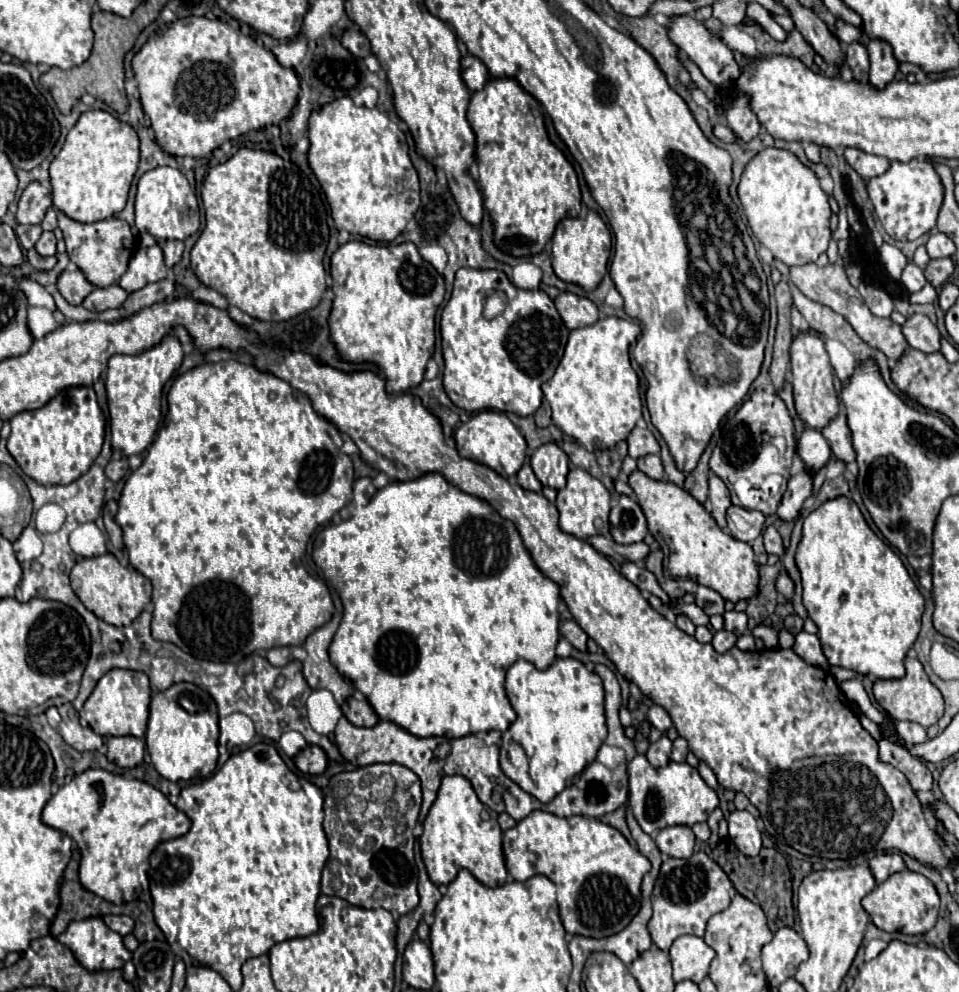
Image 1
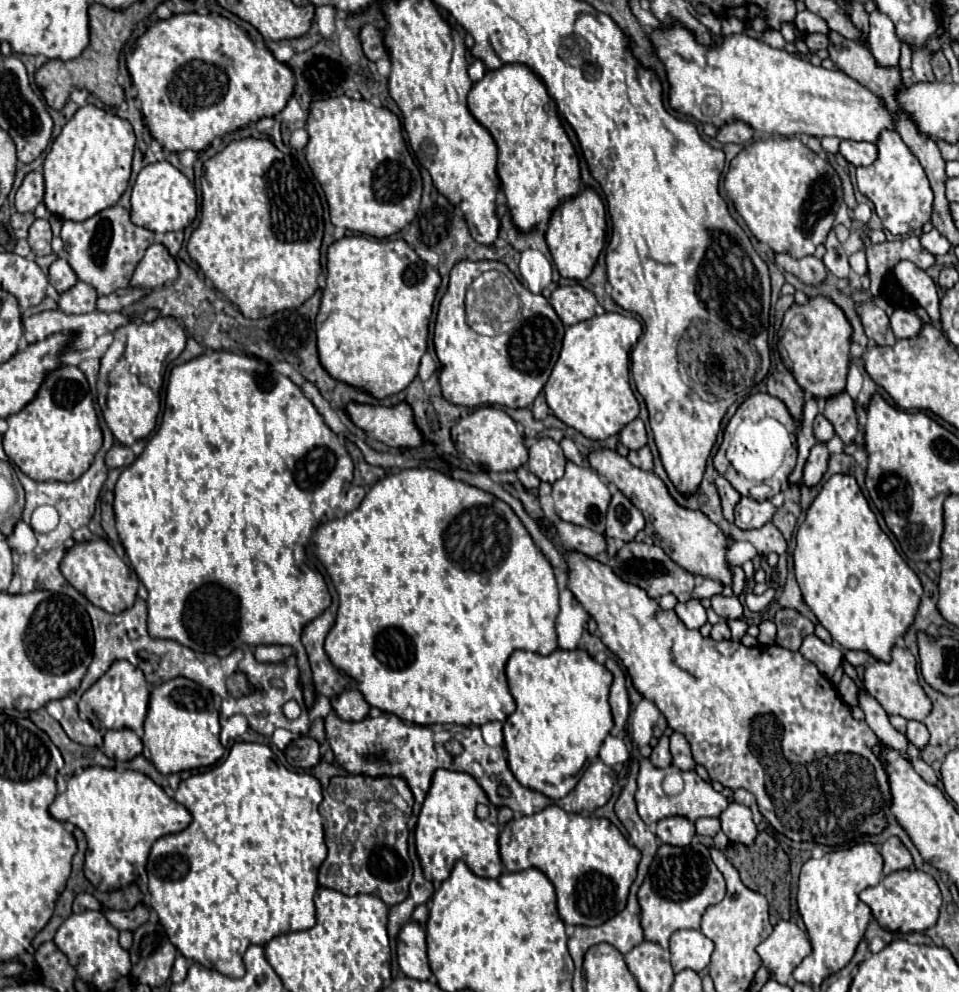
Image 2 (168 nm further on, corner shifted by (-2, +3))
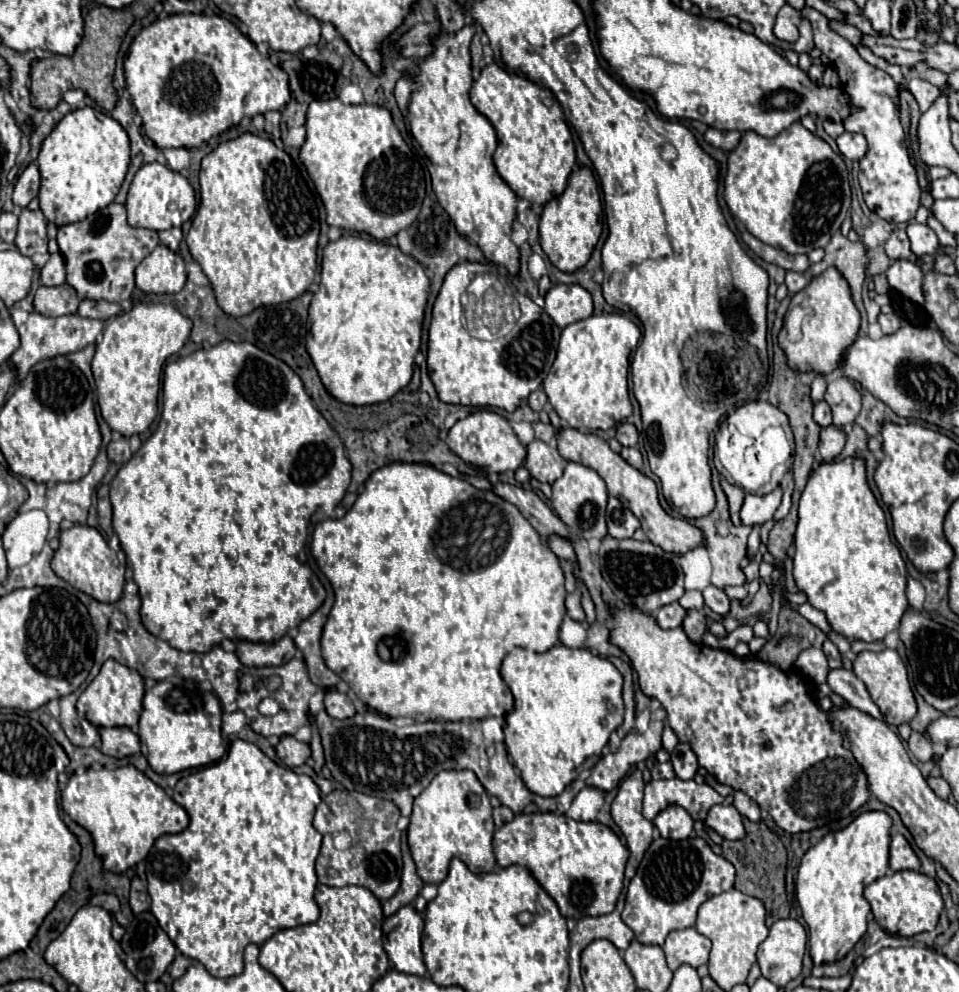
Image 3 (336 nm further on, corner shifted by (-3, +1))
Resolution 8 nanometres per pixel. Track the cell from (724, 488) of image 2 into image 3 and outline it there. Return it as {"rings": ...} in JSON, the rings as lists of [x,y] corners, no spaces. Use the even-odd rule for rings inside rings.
{"rings":[[[722,479],[722,489],[724,489],[724,493],[726,493],[726,497],[728,497],[728,503],[730,503],[732,523],[734,523],[734,525],[742,525],[738,513],[740,513],[740,507],[742,507],[742,503],[744,503],[744,491],[742,491],[738,485],[728,483],[726,479]]]}

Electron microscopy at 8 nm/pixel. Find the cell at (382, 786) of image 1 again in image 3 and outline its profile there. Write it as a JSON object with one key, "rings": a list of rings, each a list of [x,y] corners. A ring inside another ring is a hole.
{"rings":[[[332,791],[322,799],[316,809],[314,827],[324,837],[322,849],[316,859],[318,881],[330,887],[360,885],[370,889],[380,901],[390,899],[398,891],[400,873],[402,873],[402,855],[400,855],[400,829],[396,821],[400,817],[398,807],[386,799],[358,795],[356,791]],[[338,833],[350,833],[352,845],[346,851],[334,849],[332,841]]]}

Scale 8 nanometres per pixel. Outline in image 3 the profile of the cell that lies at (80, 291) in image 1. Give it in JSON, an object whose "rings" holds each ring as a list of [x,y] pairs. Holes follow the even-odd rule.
{"rings":[[[60,253],[50,255],[48,263],[40,269],[40,281],[42,285],[50,285],[50,287],[62,285],[66,281],[66,267],[64,267],[64,259]]]}

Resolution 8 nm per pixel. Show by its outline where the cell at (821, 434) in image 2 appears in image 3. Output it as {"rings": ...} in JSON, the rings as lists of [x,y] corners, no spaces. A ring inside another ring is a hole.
{"rings":[[[818,401],[814,405],[814,419],[820,427],[826,427],[826,423],[832,423],[832,413],[830,413],[830,407],[826,401]]]}

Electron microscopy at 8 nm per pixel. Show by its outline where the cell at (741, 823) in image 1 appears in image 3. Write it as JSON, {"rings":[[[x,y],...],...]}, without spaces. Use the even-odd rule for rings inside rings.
{"rings":[[[714,805],[710,807],[708,811],[708,817],[704,819],[704,825],[714,829],[720,837],[724,839],[742,839],[742,835],[746,833],[744,831],[744,825],[742,825],[742,817],[740,813],[736,811],[734,805]]]}

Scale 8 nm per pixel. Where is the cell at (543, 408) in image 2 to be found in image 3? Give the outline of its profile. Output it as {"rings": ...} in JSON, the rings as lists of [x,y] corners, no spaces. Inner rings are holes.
{"rings":[[[536,389],[530,397],[528,397],[528,401],[526,401],[534,411],[542,411],[544,407],[546,407],[546,403],[548,403],[548,397],[546,397],[546,393],[544,393],[544,389]]]}

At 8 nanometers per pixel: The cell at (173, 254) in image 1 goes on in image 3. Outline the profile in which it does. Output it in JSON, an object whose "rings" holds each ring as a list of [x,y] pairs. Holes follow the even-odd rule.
{"rings":[[[171,228],[169,230],[164,230],[158,232],[160,233],[160,244],[166,245],[166,247],[170,247],[172,251],[178,251],[180,242],[183,239],[183,232],[181,228]],[[164,241],[164,244],[162,243]]]}

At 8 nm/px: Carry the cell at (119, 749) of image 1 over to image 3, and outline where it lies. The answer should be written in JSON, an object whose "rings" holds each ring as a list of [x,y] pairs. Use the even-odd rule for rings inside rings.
{"rings":[[[112,727],[100,729],[102,747],[100,751],[110,757],[128,757],[132,753],[140,751],[140,739],[138,735],[128,727]]]}

